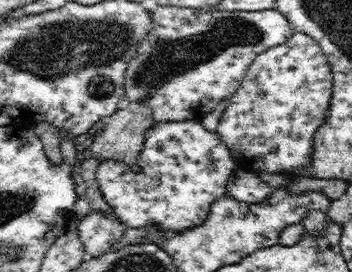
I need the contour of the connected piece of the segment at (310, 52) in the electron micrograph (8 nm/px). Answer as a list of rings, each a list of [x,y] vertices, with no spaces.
[[[298,30],[279,44],[261,52],[248,67],[240,86],[227,99],[227,105],[214,130],[228,147],[237,169],[258,173],[290,173],[296,176],[312,163],[314,136],[328,118],[333,75],[321,46]]]

